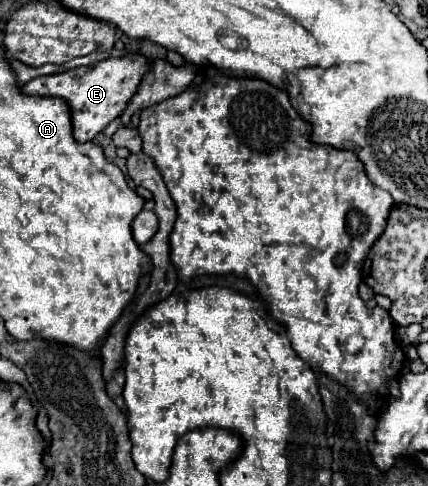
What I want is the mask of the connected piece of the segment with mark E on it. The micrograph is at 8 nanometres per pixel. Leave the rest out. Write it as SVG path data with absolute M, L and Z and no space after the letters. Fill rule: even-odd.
M126 54L126 56L102 60L94 66L80 66L68 72L34 78L28 84L24 84L20 92L26 96L62 98L70 108L74 140L90 142L96 134L100 134L106 128L108 122L112 122L124 112L126 104L136 94L136 88L146 70L148 70L148 58L144 58L142 54Z

